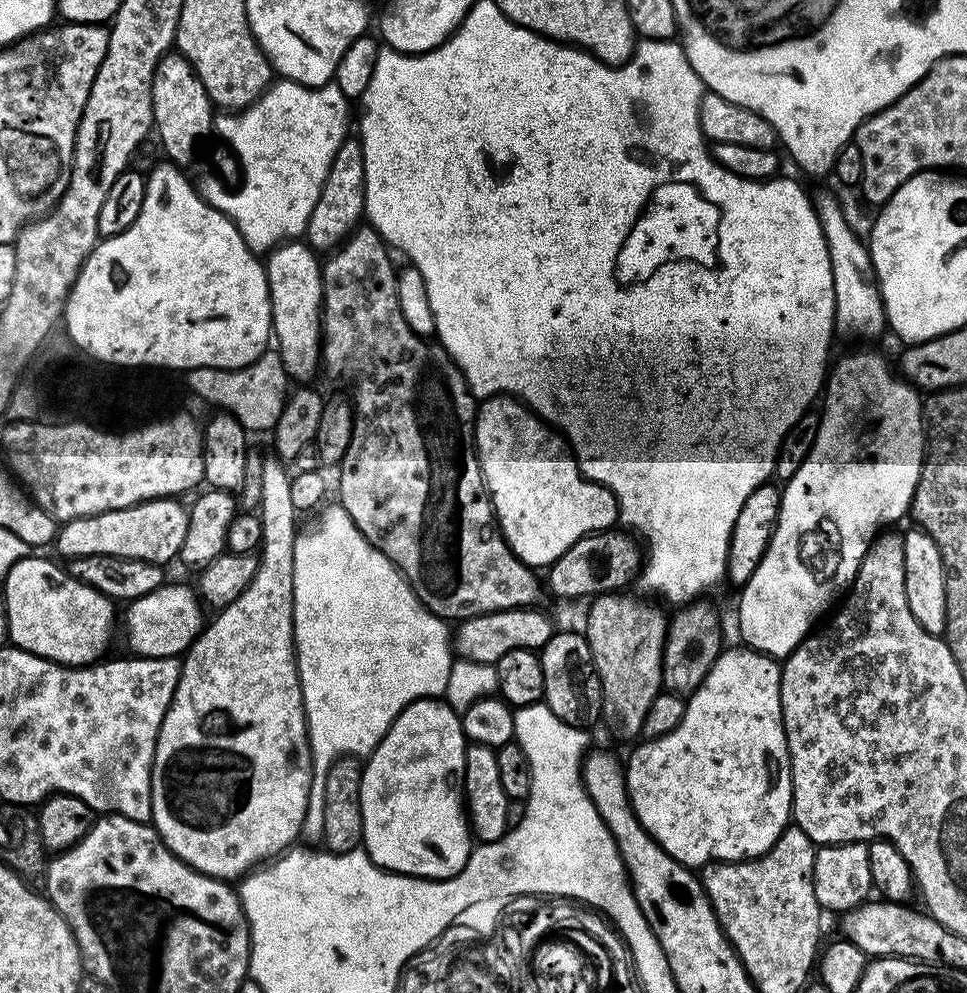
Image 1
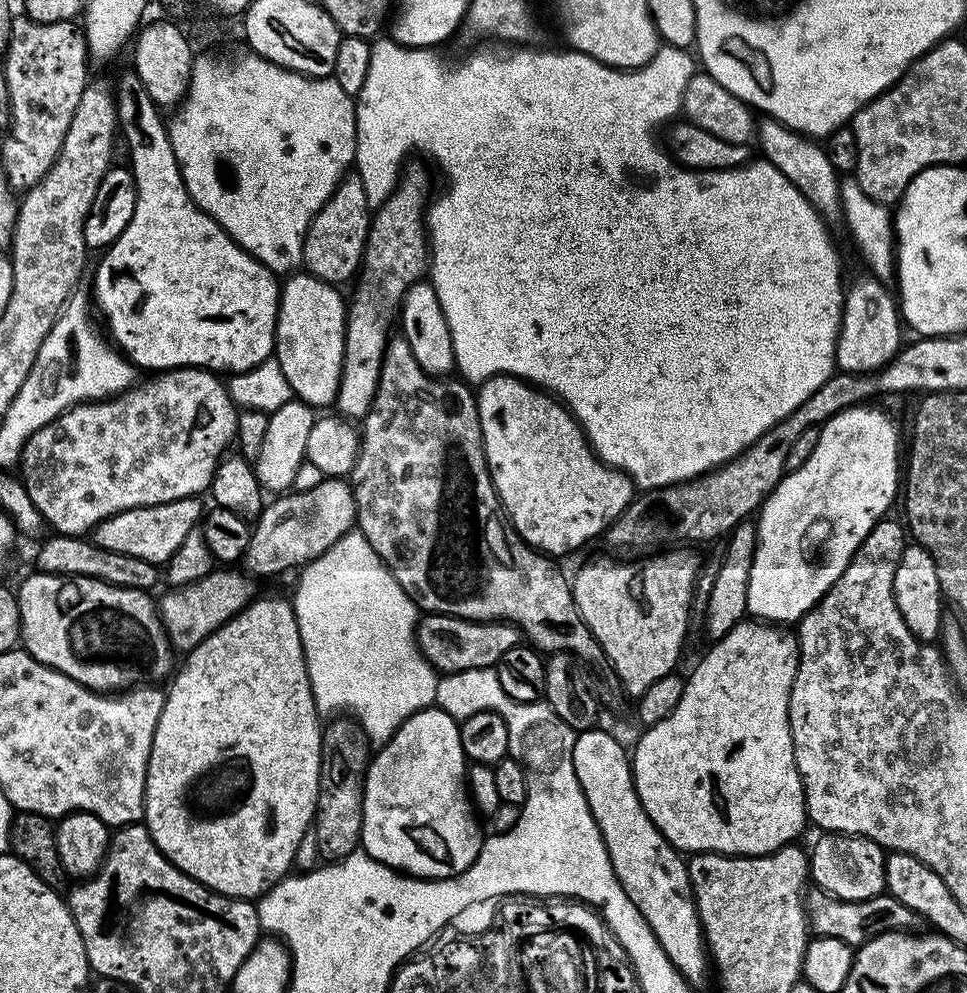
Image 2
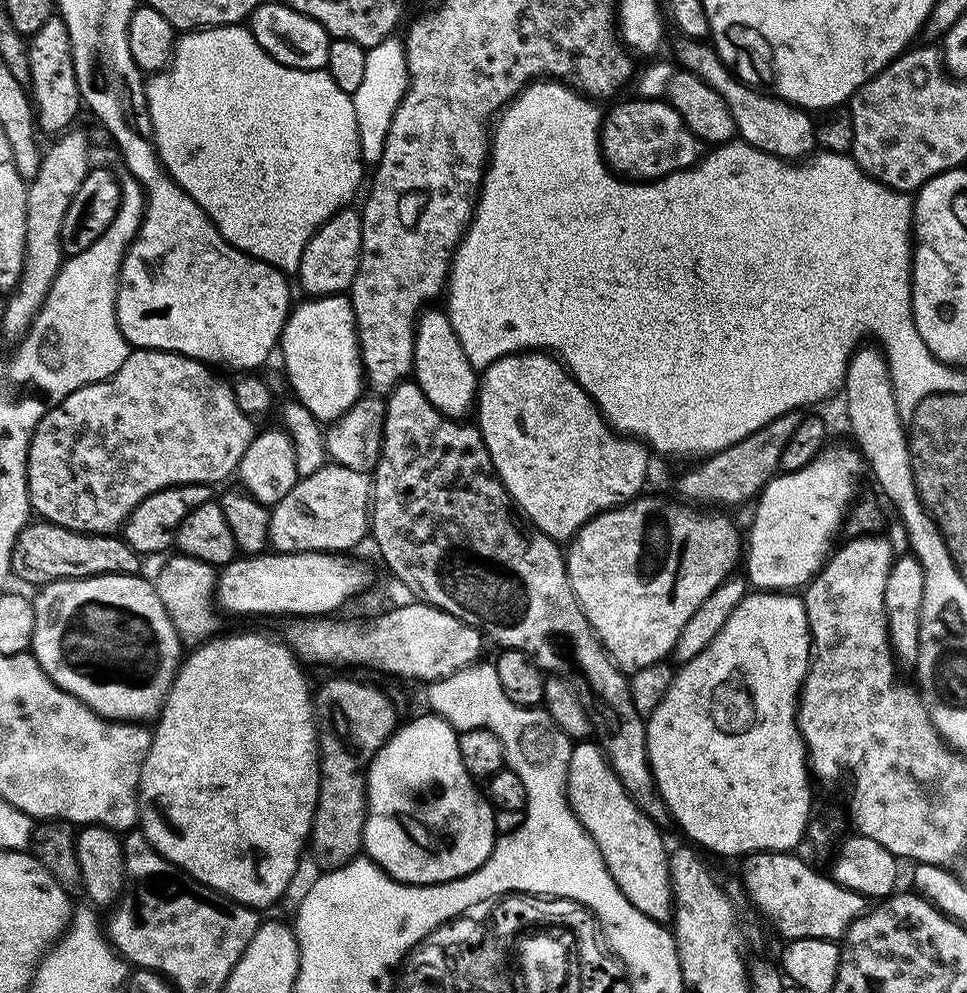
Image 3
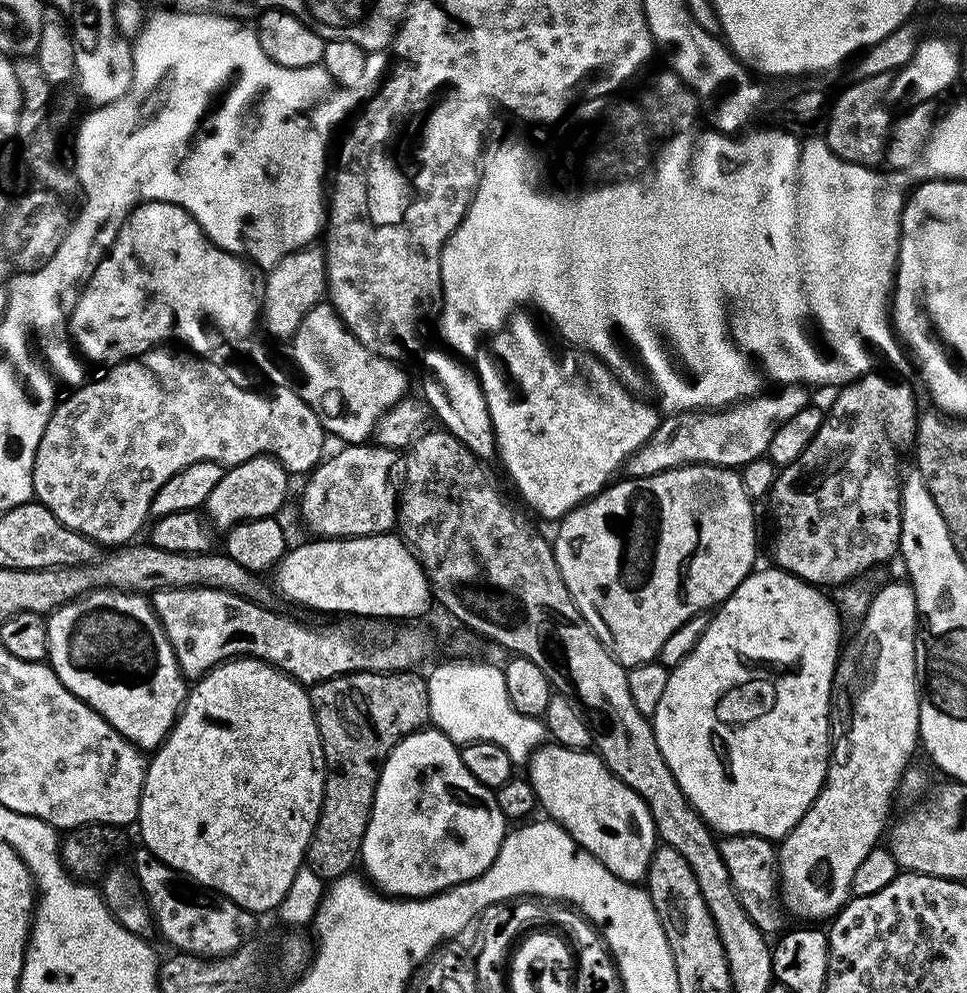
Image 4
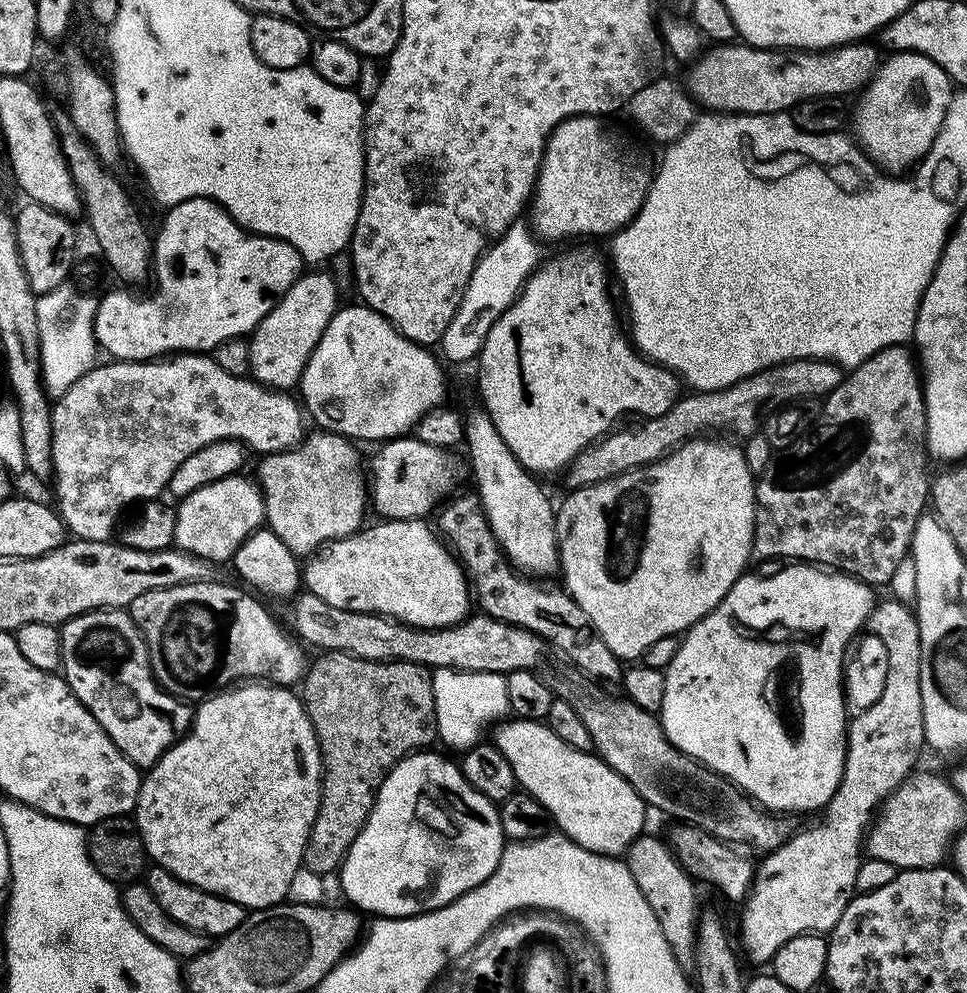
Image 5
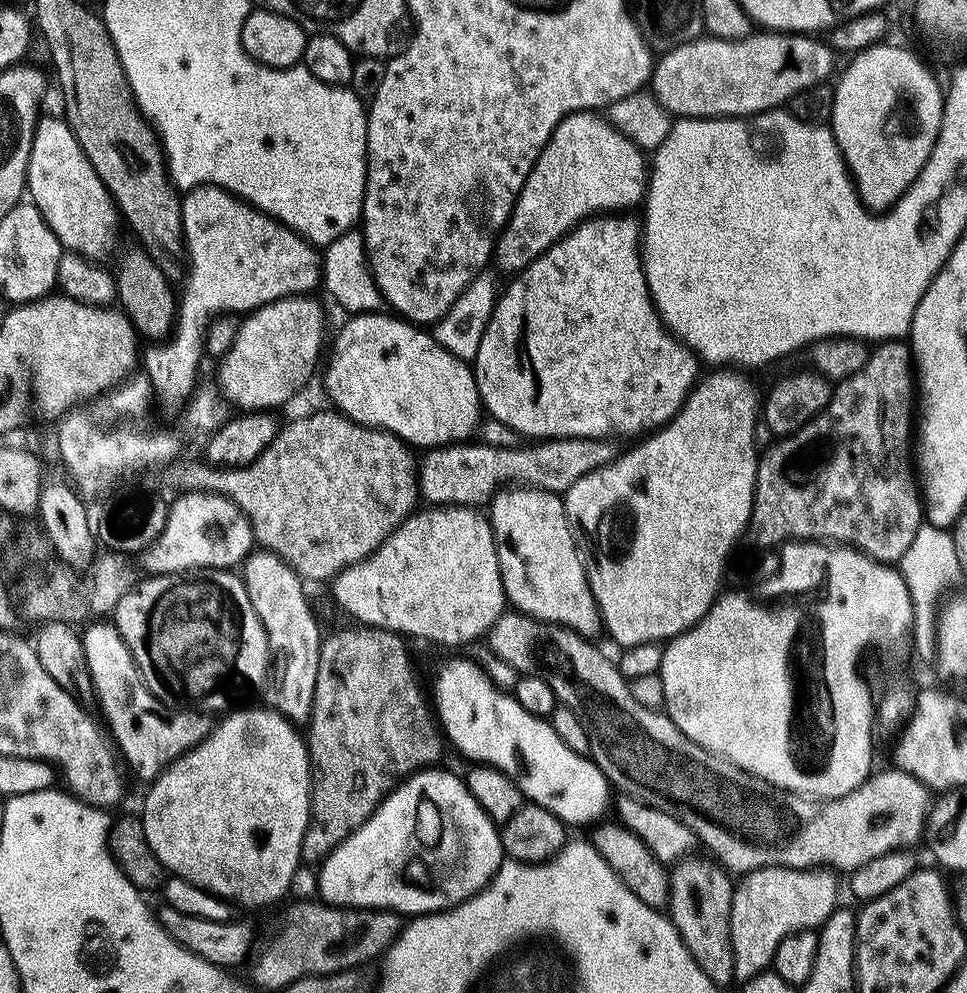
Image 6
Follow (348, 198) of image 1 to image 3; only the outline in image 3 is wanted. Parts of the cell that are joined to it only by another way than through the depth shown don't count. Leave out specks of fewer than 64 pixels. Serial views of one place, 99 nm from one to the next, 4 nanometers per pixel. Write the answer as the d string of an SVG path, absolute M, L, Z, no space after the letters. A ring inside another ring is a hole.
M345 206L332 215L332 219L324 221L315 234L306 242L300 255L300 271L298 279L302 287L308 291L309 297L338 296L351 289L356 271L360 265L362 250L361 213L355 207Z

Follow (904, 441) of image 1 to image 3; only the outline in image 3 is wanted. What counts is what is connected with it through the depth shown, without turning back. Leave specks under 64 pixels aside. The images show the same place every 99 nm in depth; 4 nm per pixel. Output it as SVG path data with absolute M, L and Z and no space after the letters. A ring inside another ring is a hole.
M828 446L813 463L807 464L799 472L784 472L768 481L767 487L755 501L756 513L752 516L752 533L746 536L746 579L749 585L759 586L765 592L791 593L792 584L807 585L809 579L824 567L826 554L831 553L834 548L832 535L842 528L842 514L849 511L848 496L856 492L856 460L858 464L858 452L855 447Z

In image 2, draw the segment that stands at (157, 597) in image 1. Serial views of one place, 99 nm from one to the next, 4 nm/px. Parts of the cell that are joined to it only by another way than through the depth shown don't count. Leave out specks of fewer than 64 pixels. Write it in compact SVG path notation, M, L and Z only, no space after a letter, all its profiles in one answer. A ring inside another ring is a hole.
M213 570L193 584L173 587L158 600L158 615L164 624L168 642L177 653L187 654L196 648L210 633L218 630L227 620L238 615L247 604L252 603L253 577L237 570Z

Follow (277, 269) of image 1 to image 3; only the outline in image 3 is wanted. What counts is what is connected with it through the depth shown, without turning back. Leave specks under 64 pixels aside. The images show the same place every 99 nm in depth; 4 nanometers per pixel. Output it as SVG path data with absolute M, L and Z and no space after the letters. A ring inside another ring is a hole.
M347 295L338 296L317 296L315 298L305 299L305 304L300 304L291 309L288 314L288 320L284 323L284 330L280 333L280 343L278 345L279 355L284 355L284 372L288 375L288 384L293 388L295 399L299 400L302 406L306 406L306 410L310 410L310 414L314 414L316 419L321 422L333 422L340 416L346 414L357 399L362 396L362 390L365 387L364 370L360 362L360 341L356 338L356 315L352 313L352 301Z

